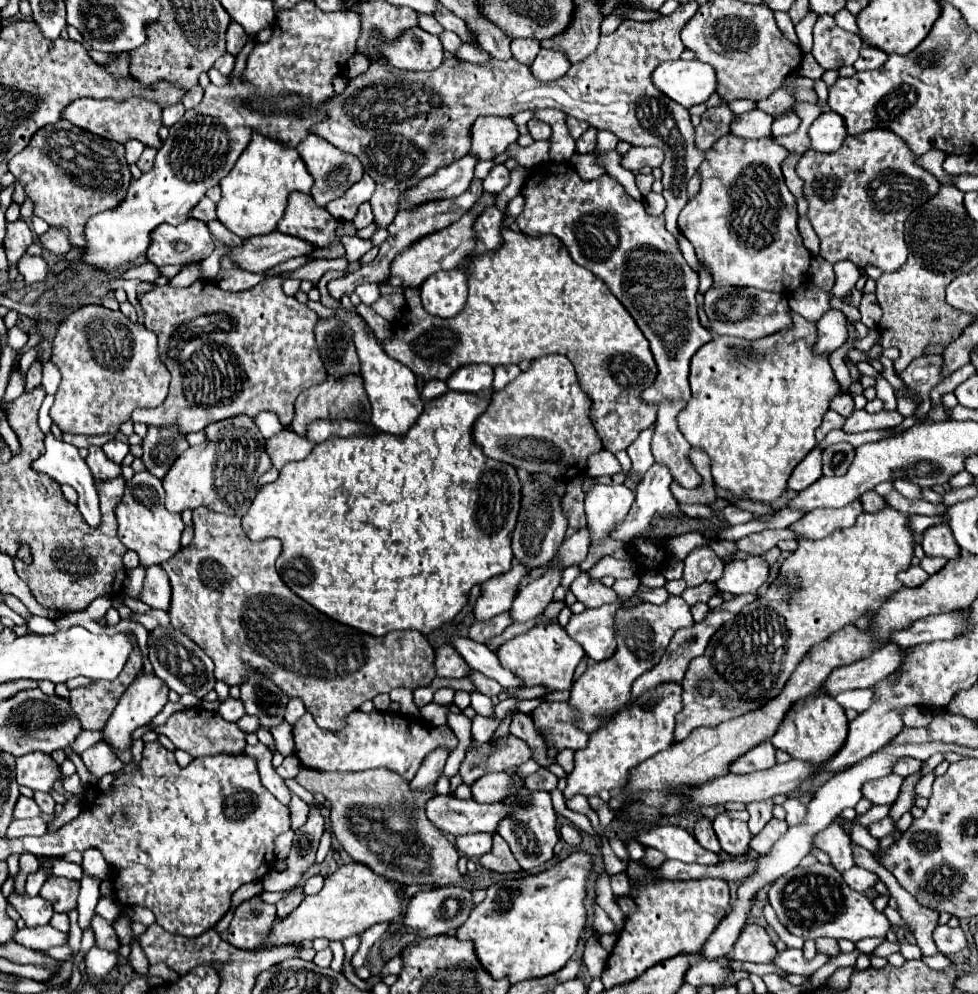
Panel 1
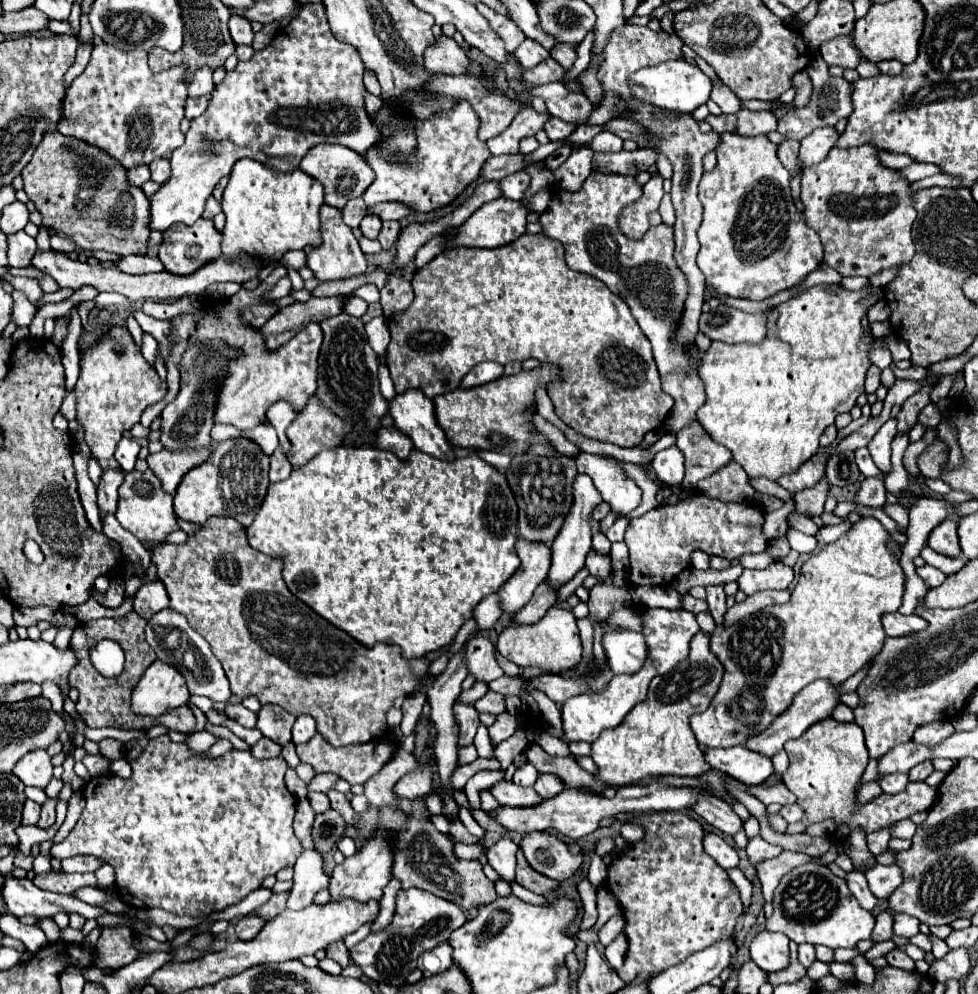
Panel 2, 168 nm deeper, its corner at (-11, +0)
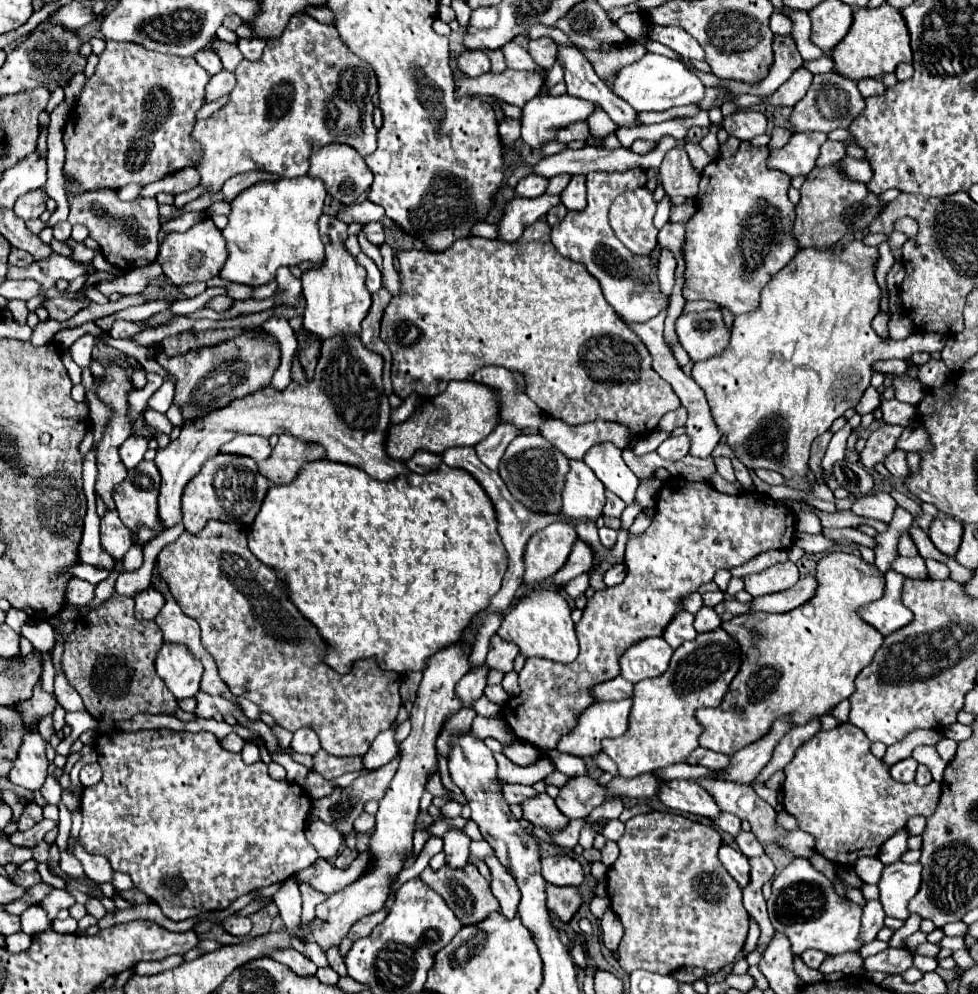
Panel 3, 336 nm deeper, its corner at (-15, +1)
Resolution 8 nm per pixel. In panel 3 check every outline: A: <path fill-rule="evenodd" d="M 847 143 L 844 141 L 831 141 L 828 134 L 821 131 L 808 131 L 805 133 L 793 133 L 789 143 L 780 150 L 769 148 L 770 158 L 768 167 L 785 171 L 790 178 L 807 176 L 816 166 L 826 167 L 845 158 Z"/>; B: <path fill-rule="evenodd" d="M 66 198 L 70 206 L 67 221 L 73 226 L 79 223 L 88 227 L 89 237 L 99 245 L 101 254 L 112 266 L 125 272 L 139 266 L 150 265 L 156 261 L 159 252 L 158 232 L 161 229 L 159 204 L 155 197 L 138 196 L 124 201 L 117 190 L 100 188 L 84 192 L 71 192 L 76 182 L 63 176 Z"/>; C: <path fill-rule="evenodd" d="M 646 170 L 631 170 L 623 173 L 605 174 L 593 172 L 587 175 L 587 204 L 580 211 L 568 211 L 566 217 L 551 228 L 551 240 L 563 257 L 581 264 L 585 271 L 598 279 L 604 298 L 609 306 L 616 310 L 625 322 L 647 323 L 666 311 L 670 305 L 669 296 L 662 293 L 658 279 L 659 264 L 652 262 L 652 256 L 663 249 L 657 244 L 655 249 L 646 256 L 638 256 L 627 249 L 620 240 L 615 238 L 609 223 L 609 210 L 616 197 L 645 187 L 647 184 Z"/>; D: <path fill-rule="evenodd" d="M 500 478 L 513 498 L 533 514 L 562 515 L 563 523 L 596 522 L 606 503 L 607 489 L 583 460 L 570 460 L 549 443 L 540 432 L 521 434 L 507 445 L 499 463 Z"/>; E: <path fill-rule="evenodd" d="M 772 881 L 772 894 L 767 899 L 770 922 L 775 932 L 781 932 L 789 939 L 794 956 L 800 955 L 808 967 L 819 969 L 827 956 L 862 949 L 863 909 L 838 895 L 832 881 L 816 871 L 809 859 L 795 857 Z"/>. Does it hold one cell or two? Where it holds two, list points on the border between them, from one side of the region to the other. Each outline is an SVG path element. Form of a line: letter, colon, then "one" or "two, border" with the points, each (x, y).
A: two, border (828, 139), (819, 148), (819, 154), (815, 160), (817, 165)
B: one
C: one
D: two, border (571, 460), (561, 494), (561, 513)
E: two, border (799, 954), (807, 949), (817, 949), (827, 955)

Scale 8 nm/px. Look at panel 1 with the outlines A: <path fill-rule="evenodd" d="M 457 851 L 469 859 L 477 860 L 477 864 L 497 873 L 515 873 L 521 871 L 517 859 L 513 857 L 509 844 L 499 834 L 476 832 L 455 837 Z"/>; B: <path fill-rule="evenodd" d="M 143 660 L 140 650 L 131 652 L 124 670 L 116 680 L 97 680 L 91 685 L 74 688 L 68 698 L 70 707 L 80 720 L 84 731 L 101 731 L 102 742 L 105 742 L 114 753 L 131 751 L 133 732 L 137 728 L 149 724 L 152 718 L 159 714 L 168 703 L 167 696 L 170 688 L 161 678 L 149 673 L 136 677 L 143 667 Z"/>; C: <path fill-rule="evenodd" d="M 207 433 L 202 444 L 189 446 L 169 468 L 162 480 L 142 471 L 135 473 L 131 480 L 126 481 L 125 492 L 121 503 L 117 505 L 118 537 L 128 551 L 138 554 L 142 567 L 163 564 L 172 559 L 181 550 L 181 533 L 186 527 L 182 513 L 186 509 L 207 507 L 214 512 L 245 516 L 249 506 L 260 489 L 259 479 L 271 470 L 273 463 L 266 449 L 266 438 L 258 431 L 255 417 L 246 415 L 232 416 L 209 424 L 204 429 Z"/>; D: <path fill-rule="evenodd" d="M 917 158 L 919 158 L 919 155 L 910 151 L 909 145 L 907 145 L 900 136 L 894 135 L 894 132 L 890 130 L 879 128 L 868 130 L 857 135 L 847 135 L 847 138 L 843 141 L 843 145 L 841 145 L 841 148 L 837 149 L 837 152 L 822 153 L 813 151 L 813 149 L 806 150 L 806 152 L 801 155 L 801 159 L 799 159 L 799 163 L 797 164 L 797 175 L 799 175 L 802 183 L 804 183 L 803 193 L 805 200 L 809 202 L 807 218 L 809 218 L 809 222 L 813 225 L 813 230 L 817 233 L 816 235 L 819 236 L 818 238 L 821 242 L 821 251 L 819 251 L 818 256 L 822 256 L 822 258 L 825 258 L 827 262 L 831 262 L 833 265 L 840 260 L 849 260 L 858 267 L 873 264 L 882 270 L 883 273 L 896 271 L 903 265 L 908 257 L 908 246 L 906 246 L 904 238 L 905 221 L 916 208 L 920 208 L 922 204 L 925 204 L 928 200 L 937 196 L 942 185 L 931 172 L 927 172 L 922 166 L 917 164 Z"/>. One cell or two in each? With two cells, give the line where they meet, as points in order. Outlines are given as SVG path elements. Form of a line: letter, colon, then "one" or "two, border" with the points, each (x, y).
A: two, border (492, 835), (490, 849), (476, 859)
B: two, border (136, 677), (122, 692), (108, 719), (99, 730)
C: two, border (162, 480), (161, 483), (165, 493), (164, 505), (171, 512), (181, 513)
D: one

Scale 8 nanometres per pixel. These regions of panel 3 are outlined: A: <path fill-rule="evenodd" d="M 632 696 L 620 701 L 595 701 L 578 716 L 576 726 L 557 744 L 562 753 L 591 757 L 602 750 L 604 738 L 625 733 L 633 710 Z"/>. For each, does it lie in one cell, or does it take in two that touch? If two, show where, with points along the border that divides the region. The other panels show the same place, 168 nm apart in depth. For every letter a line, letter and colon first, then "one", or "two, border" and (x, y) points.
A: one

